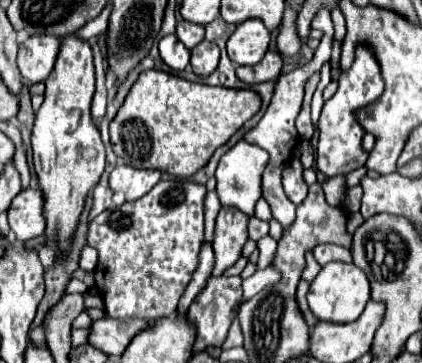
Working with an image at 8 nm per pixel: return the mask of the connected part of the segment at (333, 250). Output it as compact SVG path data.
M321 244L321 246L315 246L313 248L313 256L315 260L325 266L333 260L339 260L339 262L351 262L353 256L351 256L351 250L349 248L343 248L339 244Z

